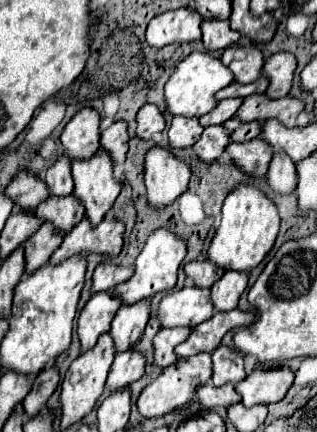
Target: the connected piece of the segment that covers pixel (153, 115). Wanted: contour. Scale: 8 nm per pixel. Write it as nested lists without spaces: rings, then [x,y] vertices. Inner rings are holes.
[[[145,104],[137,112],[137,136],[141,140],[151,140],[153,134],[163,132],[163,128],[165,128],[165,118],[155,104]]]

